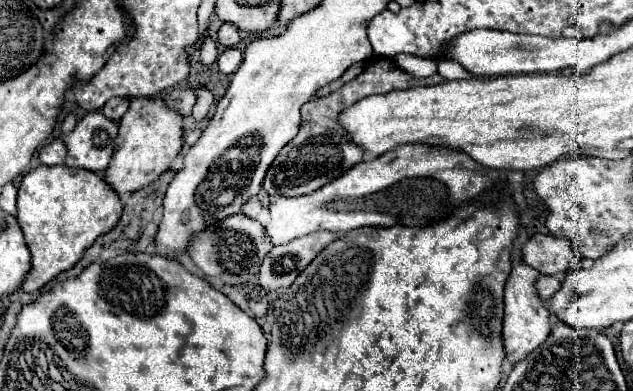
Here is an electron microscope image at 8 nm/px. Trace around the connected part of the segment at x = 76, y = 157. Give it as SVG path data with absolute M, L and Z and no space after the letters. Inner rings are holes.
M86 113L74 127L72 133L64 137L68 157L68 167L80 167L90 171L104 171L110 165L116 147L118 123L110 121L104 113Z

